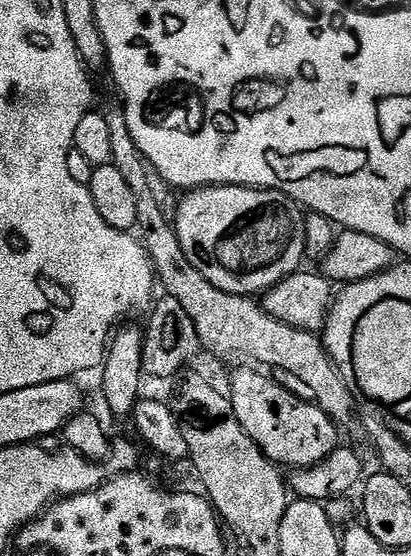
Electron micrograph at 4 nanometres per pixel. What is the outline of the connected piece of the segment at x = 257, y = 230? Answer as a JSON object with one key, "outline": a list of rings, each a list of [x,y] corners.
{"outline":[[[207,186],[187,191],[183,196],[186,197],[178,208],[178,217],[172,220],[174,232],[188,262],[196,266],[196,270],[200,270],[212,286],[237,296],[254,298],[269,292],[303,267],[306,260],[306,221],[303,209],[292,197],[285,196],[283,192],[233,186]]]}

